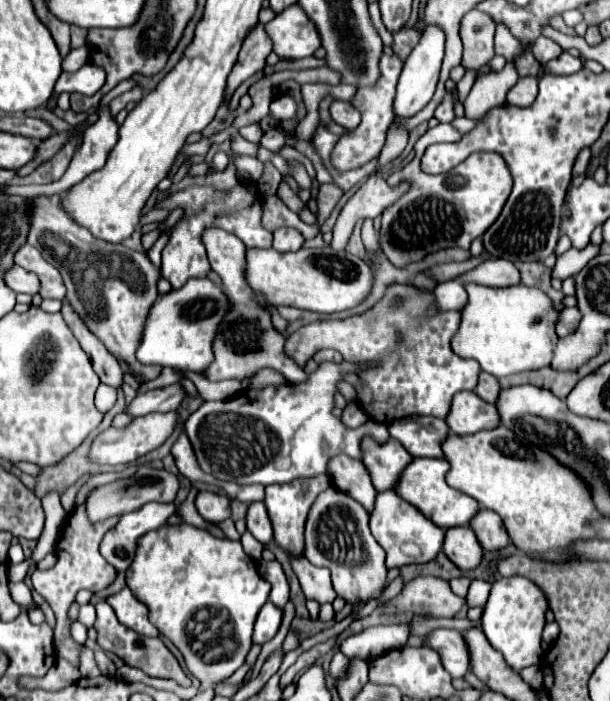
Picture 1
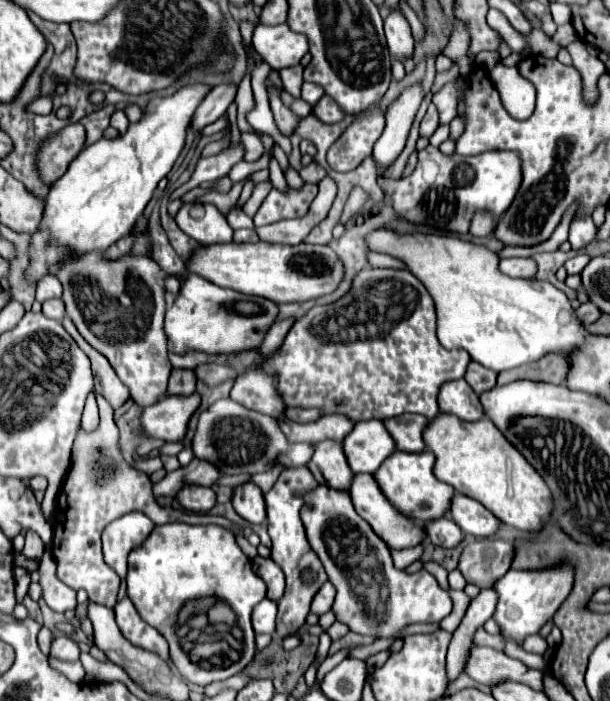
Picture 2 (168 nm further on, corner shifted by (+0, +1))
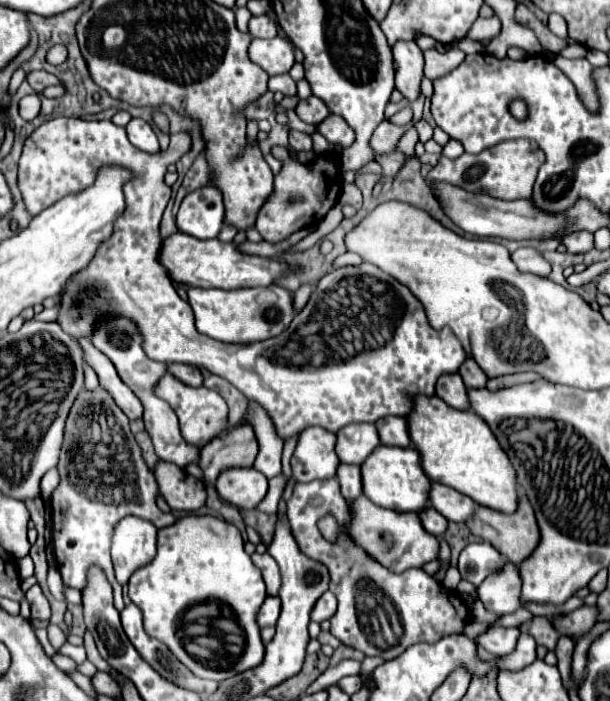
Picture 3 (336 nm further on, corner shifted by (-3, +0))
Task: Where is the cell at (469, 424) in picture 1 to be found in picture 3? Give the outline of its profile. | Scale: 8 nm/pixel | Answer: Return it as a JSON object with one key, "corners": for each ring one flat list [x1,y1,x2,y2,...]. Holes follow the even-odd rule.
{"corners":[[449,373,449,375,439,377,439,385,435,387,435,393,437,393,437,397,441,397,447,405,451,405,455,409,463,409,463,411,471,409,471,403,467,397,467,387,459,373]]}

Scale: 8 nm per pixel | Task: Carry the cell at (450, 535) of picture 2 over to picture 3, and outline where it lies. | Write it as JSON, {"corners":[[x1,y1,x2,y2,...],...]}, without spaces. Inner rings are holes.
{"corners":[[427,507,427,509,423,509,423,513,421,513,419,517,421,517,423,527,425,527,431,535,435,535,435,537,445,535,445,531,447,531,447,519,445,519,439,511,435,511,433,507]]}

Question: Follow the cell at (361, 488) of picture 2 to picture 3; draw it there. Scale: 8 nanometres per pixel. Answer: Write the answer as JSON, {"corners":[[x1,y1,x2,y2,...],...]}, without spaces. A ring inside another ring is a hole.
{"corners":[[339,465,339,483,341,493,347,501,357,501,363,495,363,481,361,481,361,469,357,465]]}

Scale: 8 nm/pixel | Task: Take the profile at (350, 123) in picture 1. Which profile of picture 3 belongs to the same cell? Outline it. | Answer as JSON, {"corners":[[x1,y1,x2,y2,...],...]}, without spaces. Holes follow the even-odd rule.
{"corners":[[311,95,307,101,299,101,295,111,305,123,313,123,313,125,319,125,321,121,325,121,331,115,327,105,315,95]]}

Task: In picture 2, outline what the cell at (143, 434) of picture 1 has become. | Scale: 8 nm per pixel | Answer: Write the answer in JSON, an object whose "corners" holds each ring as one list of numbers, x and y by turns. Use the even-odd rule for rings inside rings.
{"corners":[[200,394,192,396,164,396,156,406,150,406,142,414,142,434,160,438,164,442,180,442,188,432,190,416,200,406]]}

